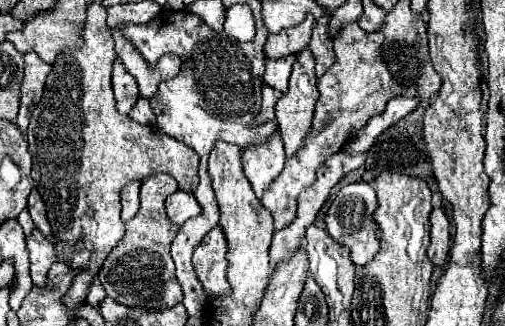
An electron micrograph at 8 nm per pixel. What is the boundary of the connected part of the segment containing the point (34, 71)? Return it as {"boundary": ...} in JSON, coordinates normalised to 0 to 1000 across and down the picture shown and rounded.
{"boundary":[[[71,160],[48,166],[48,245],[44,245],[44,288],[40,288],[40,344],[32,362],[32,380],[44,411],[55,393],[63,331],[79,313],[79,294],[87,282],[87,245],[91,245],[95,221],[99,221],[99,196],[83,190],[71,172]]]}

